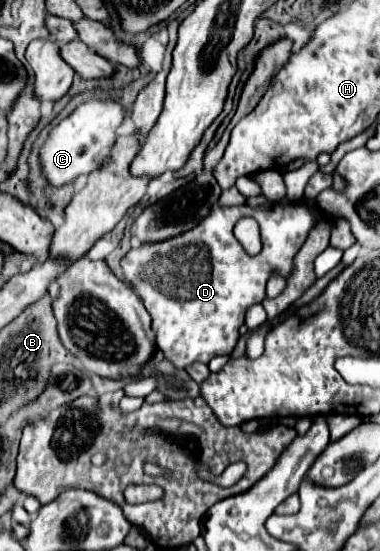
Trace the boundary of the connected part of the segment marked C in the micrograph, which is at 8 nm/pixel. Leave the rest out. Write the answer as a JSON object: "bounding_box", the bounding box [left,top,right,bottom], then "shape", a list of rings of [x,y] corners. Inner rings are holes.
{"bounding_box":[40,96,128,188],"shape":[[[106,96],[82,102],[68,118],[54,126],[40,146],[40,168],[46,186],[62,188],[64,184],[72,184],[76,178],[88,176],[110,162],[110,150],[118,138],[116,130],[122,126],[126,116],[128,110],[112,96]]]}

